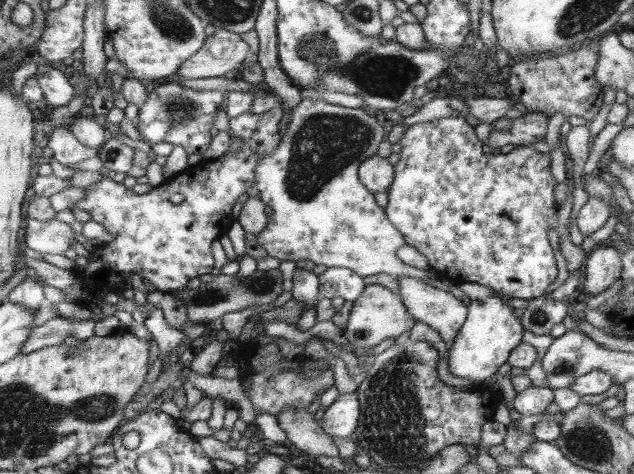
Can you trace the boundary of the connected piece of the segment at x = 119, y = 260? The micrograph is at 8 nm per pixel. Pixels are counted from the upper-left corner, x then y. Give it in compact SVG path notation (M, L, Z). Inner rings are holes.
M282 105L264 112L264 114L254 114L252 111L243 113L237 117L229 118L230 130L226 132L230 135L238 136L244 145L240 154L230 153L229 150L220 158L210 161L203 160L194 167L188 167L183 172L166 179L157 187L154 187L147 194L136 194L132 189L127 189L124 184L115 182L110 178L104 177L95 184L83 188L83 196L75 203L70 211L80 209L90 213L92 221L102 224L108 234L114 236L114 241L100 243L88 254L88 266L78 268L73 274L75 277L75 286L61 290L66 302L72 302L87 308L90 308L92 302L92 292L104 288L107 291L117 291L118 289L130 283L130 275L138 275L141 279L146 279L152 283L156 291L170 293L187 286L190 278L200 277L200 274L212 274L214 270L214 258L210 252L212 242L228 232L228 216L238 200L246 192L246 188L255 184L255 168L258 167L257 161L263 158L266 152L271 152L280 144L280 129L284 110ZM174 193L184 195L184 201L181 204L174 205L169 201Z

